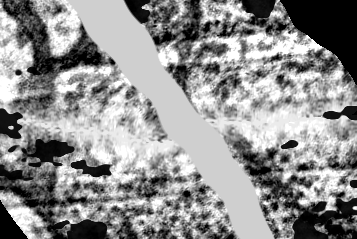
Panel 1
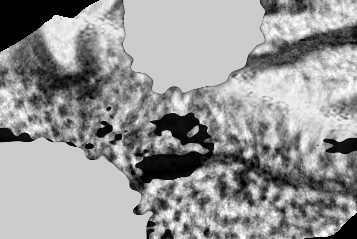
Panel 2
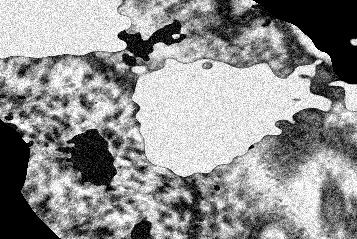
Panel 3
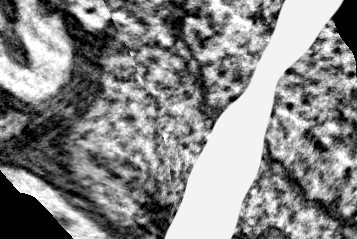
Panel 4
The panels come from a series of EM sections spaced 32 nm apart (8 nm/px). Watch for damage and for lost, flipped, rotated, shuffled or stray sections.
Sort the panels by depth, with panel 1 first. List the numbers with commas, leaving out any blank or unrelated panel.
1, 2, 3, 4

